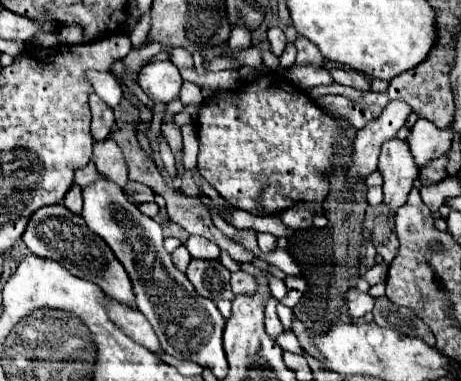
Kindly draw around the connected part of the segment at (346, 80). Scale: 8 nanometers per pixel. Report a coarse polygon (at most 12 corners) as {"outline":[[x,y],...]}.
{"outline":[[330,70],[334,82],[370,90],[370,80],[354,70]]}

